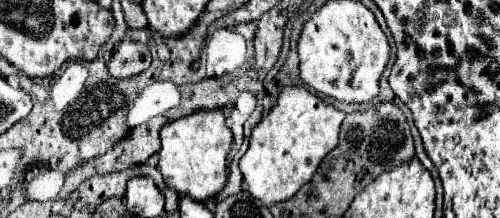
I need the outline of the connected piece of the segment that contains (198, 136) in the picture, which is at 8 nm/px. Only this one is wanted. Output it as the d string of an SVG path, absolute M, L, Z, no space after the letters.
M201 109L181 119L167 123L161 129L159 171L169 187L181 195L189 195L195 201L205 201L217 195L227 181L227 153L233 143L233 133L227 127L223 109Z

